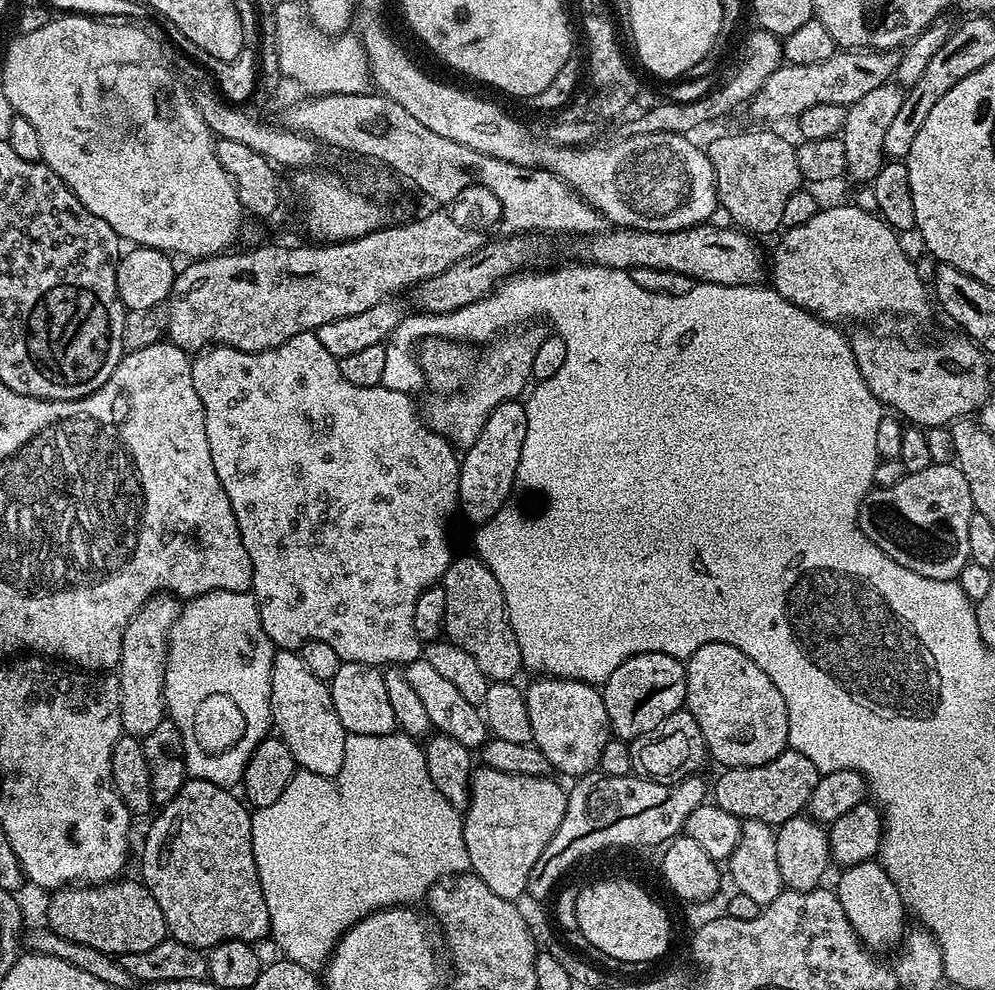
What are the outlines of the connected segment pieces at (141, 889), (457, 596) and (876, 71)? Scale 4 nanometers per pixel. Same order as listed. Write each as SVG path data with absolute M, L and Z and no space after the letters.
M117 879L115 882L96 882L91 886L61 886L51 893L48 900L47 927L57 932L70 942L78 942L82 946L90 946L105 954L123 954L125 952L141 952L158 946L168 936L166 918L162 918L162 910L158 910L158 902L150 894L143 883L135 879Z
M457 555L452 564L446 570L442 581L442 587L446 594L446 606L444 607L444 636L454 646L462 646L470 658L482 670L482 674L488 676L489 681L506 680L509 682L517 679L516 675L522 672L524 659L518 646L518 638L508 621L508 611L502 598L502 590L498 586L498 578L475 555Z
M850 48L838 50L826 62L817 64L781 63L770 78L752 97L750 107L760 120L784 120L795 118L818 102L831 102L833 106L847 106L858 102L858 98L870 94L878 86L889 83L896 70L897 53L892 50L869 50Z

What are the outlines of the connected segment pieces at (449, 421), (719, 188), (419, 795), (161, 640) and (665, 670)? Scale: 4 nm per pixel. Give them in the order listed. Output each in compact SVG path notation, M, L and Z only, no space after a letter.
M540 326L509 331L485 343L481 352L475 352L471 343L459 340L428 338L419 345L423 383L440 395L433 398L428 416L426 412L426 423L437 437L447 438L456 446L461 444L461 449L466 450L478 438L482 426L486 426L494 406L521 395L519 392L532 380L534 354L546 335L545 329L536 327Z
M740 132L737 136L725 134L709 143L706 151L714 170L718 204L721 209L725 208L728 211L729 218L733 220L729 221L748 234L779 229L782 225L782 210L786 210L786 202L790 202L790 198L802 184L793 141L788 141L786 137L779 136L776 132Z
M403 734L349 735L342 770L331 779L315 776L313 772L297 771L296 775L292 777L292 781L286 786L286 790L282 790L282 798L278 798L278 802L252 812L252 849L266 898L266 906L270 910L272 919L270 936L282 948L287 959L292 960L295 964L301 964L303 968L309 970L319 969L329 959L330 953L336 947L340 937L348 929L353 928L364 916L382 908L411 905L416 892L427 893L433 884L437 884L442 879L442 874L464 874L470 868L461 813L454 806L450 806L450 802L446 802L446 798L442 798L442 794L438 794L438 786L434 786L434 782L430 782L423 747L413 737Z
M172 604L168 612L159 616L156 612L150 612L148 608L141 609L128 623L122 638L122 650L118 665L118 685L120 690L120 726L127 735L137 738L145 738L160 724L160 719L165 719L164 707L164 661L168 654L168 632L172 624L180 616L181 605Z
M640 652L629 656L602 685L602 695L611 731L631 742L636 736L654 730L662 718L681 711L688 699L688 673L683 659L664 652Z

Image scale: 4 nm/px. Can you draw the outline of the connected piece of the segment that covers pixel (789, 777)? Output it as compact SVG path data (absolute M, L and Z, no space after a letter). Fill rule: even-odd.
M785 750L770 762L753 768L724 768L716 780L714 803L722 810L744 820L761 820L773 826L785 824L790 818L807 809L821 778L820 769L806 758L806 754Z

